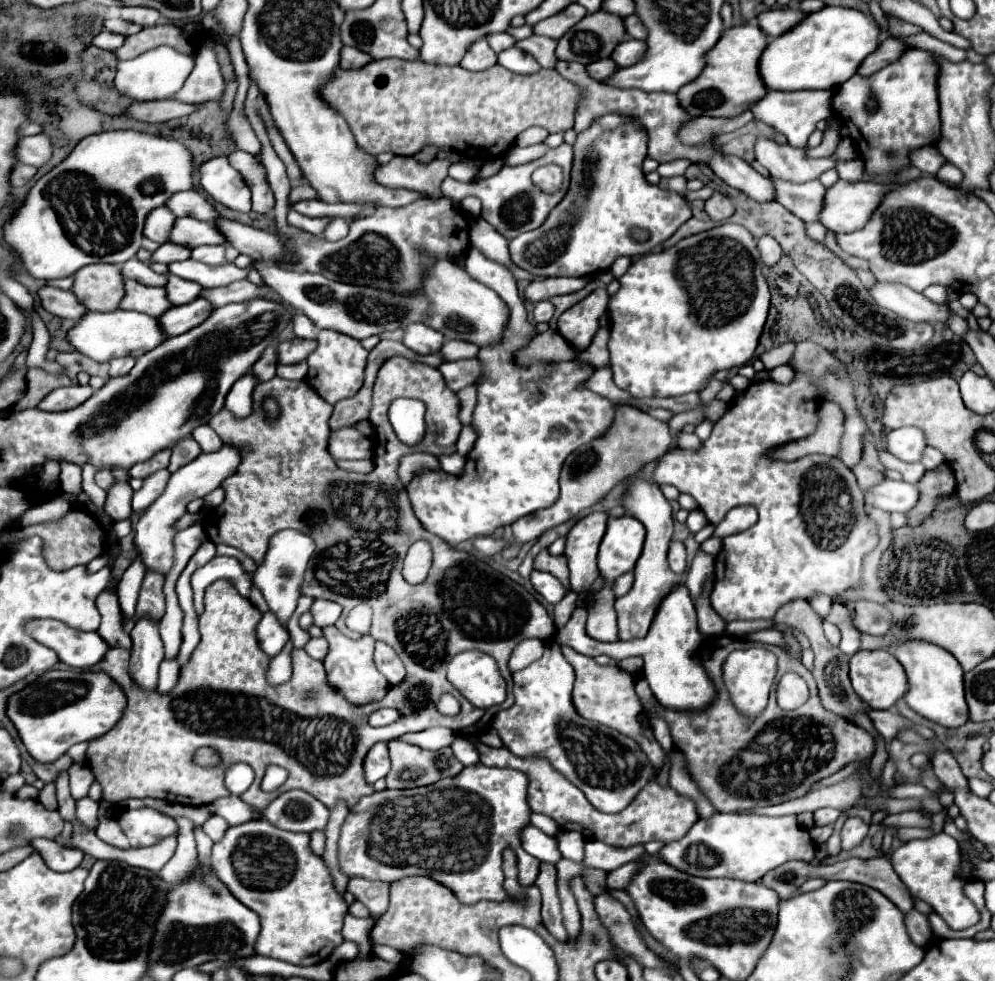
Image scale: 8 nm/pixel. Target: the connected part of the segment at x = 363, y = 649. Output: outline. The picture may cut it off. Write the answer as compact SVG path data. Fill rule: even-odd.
M329 625L327 629L323 629L323 637L329 641L329 653L323 659L325 669L327 669L327 679L331 683L335 683L335 687L351 701L357 705L369 703L369 701L377 701L383 699L385 693L389 691L389 681L379 673L379 669L375 669L373 663L373 649L375 649L375 639L365 635L359 641L347 639L343 633L337 631L337 627Z

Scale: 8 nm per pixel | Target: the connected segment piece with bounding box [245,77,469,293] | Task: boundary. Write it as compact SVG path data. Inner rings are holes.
M249 77L249 91L245 99L245 115L263 145L261 163L267 169L269 187L275 193L275 227L277 237L287 245L287 255L291 261L279 261L281 269L297 271L297 273L319 273L331 281L343 281L351 285L375 285L379 289L391 289L391 293L415 293L423 283L423 269L435 261L435 257L443 257L447 261L455 261L455 265L463 265L467 249L469 249L469 223L463 217L461 207L457 207L451 199L441 197L441 201L419 199L413 205L405 207L379 207L369 217L357 217L351 223L349 235L341 241L327 241L319 235L311 235L307 231L295 229L287 225L287 195L291 191L291 181L287 177L283 161L273 151L263 119L257 113L255 99L259 95L259 87Z

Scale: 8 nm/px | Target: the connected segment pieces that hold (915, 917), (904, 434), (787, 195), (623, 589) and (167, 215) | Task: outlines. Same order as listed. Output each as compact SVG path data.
M911 909L911 913L905 913L905 927L907 927L907 933L913 943L917 943L921 947L929 947L927 943L931 943L933 935L931 935L927 917L923 913L919 913L917 909Z
M905 427L905 429L897 429L887 433L885 437L885 449L895 455L901 461L913 463L921 459L921 453L925 449L925 437L919 429L915 427Z
M773 179L777 195L775 201L787 207L793 215L803 219L805 223L815 223L819 221L819 209L823 209L823 193L827 189L821 185L819 179L795 185L787 181L777 181Z
M632 571L621 575L618 578L618 588L617 583L613 583L613 593L615 593L616 597L621 597L627 594L627 591L631 589L633 582L634 582L634 573Z
M157 207L147 215L143 235L151 241L165 243L169 237L169 231L173 227L173 221L175 221L175 215L167 207Z

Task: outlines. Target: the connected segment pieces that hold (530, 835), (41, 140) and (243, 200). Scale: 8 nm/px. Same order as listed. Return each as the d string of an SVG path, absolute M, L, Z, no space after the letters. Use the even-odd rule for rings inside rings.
M529 825L527 831L521 833L521 845L529 855L537 857L539 861L547 861L551 865L555 865L559 857L563 857L555 837L547 837L541 829L535 829L533 825Z
M33 135L33 137L21 137L19 145L15 147L15 159L19 163L29 163L35 167L41 167L51 157L51 141L47 135Z
M213 157L199 167L203 189L233 211L251 211L251 189L243 177L229 165L227 157Z

